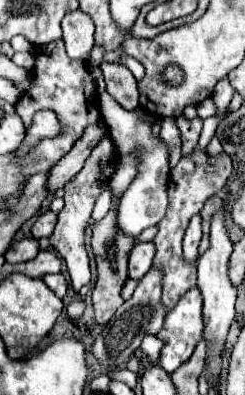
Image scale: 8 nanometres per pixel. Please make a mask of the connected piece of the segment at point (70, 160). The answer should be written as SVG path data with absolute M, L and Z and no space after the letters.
M98 126L86 128L84 136L74 144L74 148L62 156L62 160L58 160L58 164L54 164L54 168L48 174L48 194L54 194L58 188L62 188L70 178L76 176L76 172L84 166L86 158L90 156L92 148L102 140L102 130Z

